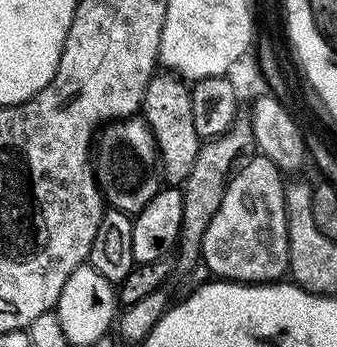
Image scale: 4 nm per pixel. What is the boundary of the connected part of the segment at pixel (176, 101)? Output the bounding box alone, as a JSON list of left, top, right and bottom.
[140,73,202,185]

